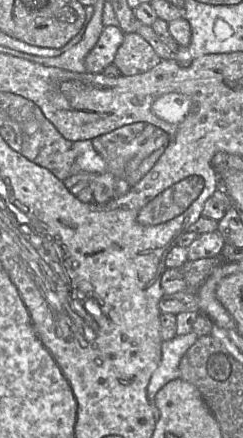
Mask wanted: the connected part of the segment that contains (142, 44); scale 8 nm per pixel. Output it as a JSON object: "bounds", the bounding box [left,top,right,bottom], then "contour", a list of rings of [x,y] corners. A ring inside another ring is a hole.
{"bounds":[114,33,162,76],"contour":[[[124,33],[123,41],[116,51],[114,64],[120,75],[133,76],[156,66],[162,58],[138,33]]]}

